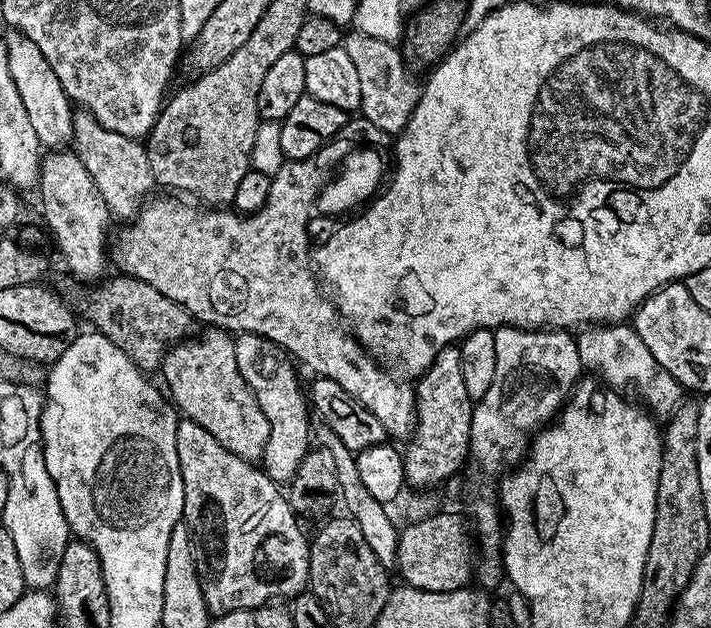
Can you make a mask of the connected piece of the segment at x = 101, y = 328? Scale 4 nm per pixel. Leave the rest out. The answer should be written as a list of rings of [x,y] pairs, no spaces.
[[[116,274],[116,277],[105,278],[92,288],[89,292],[84,292],[77,298],[74,308],[81,317],[84,316],[89,320],[91,327],[97,332],[101,332],[106,338],[110,338],[110,342],[114,342],[114,346],[118,346],[118,350],[122,350],[126,355],[134,361],[136,367],[145,373],[152,374],[152,371],[159,369],[164,362],[164,354],[169,347],[180,343],[193,331],[194,321],[192,315],[182,306],[178,306],[178,302],[170,302],[170,298],[166,298],[166,294],[158,294],[158,290],[154,290],[154,286],[150,286],[146,282],[142,282],[133,276]]]

